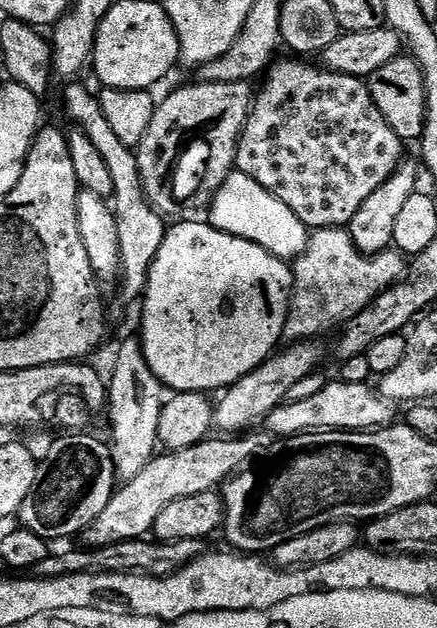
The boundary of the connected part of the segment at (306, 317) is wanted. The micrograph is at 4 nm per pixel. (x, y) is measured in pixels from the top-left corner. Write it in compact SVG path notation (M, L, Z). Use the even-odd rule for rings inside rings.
M340 227L314 230L309 236L307 249L292 260L291 266L293 294L289 297L289 316L284 333L284 338L289 341L313 341L321 337L317 335L344 328L407 274L406 260L396 250L365 255L357 248L348 230Z

